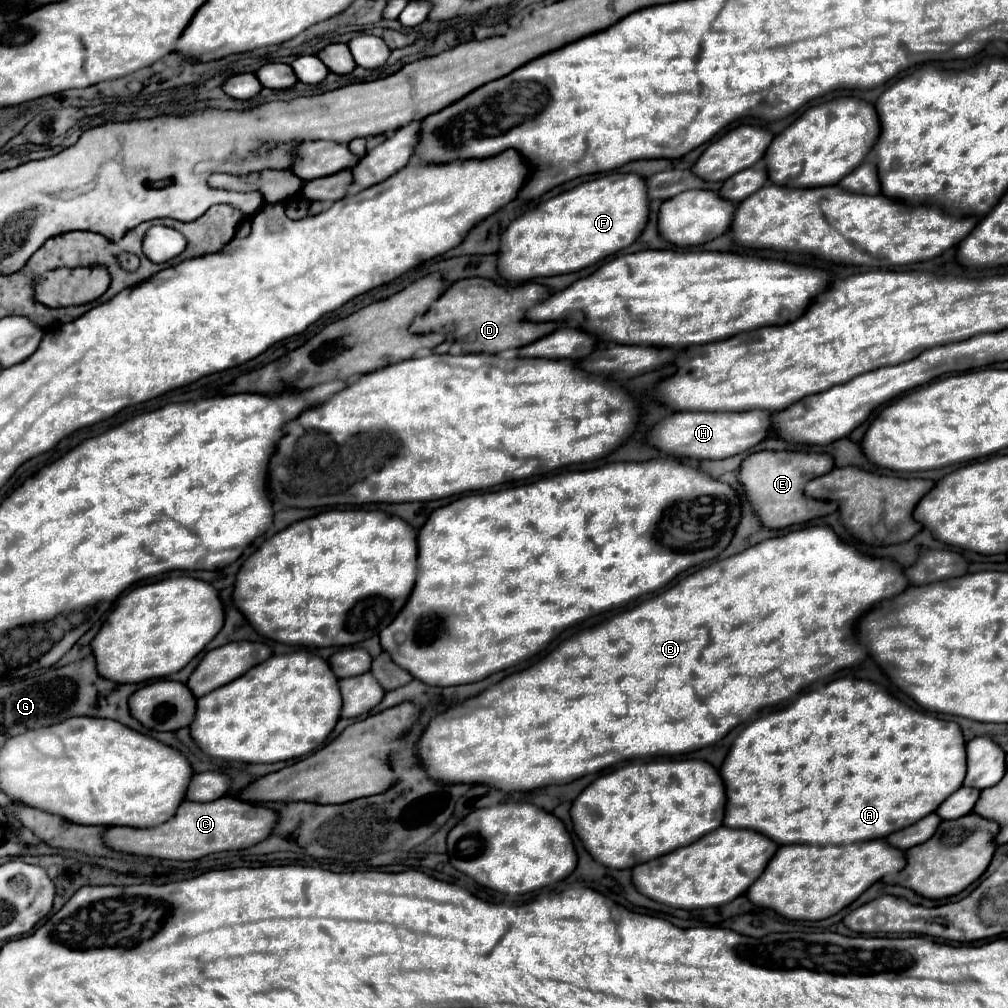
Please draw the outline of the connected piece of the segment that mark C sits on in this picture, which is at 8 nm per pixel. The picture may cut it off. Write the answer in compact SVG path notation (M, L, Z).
M223 796L213 802L185 802L175 818L167 820L155 828L129 828L129 826L115 826L109 828L105 834L107 846L121 852L131 852L139 856L155 856L161 860L199 860L213 852L227 852L227 850L243 850L251 848L257 842L269 838L279 822L275 810L243 802L235 796Z

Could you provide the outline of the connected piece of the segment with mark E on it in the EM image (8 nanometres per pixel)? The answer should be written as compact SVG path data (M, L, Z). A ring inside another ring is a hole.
M763 450L751 454L743 466L739 480L747 490L749 500L755 506L761 522L767 528L787 528L791 524L809 522L813 518L827 516L837 510L837 502L823 502L815 498L807 498L805 486L809 480L831 472L835 460L831 454L817 454L817 452L801 452L801 450Z

